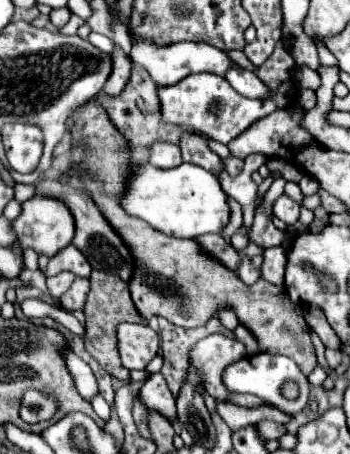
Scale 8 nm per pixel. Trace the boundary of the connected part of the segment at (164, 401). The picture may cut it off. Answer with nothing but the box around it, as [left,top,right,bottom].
[138,373,176,423]

